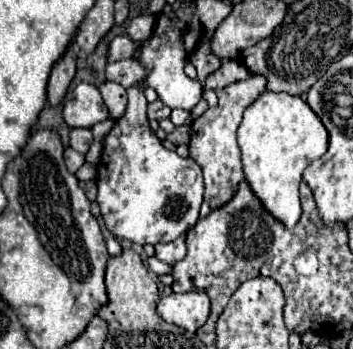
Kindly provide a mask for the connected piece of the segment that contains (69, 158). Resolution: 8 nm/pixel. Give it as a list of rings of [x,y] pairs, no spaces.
[[[66,147],[64,149],[64,161],[66,161],[66,167],[70,173],[76,173],[82,165],[84,165],[84,155],[74,151],[72,147]]]

